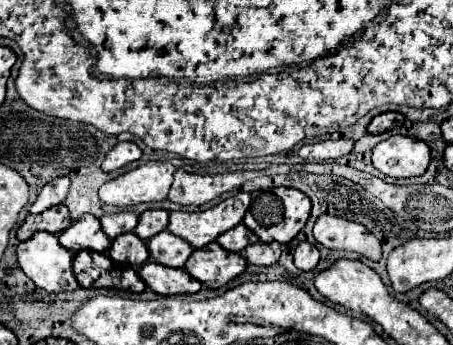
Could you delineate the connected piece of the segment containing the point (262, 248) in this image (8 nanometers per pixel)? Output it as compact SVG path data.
M253 243L245 247L245 259L251 265L275 265L281 255L281 245L279 243Z

